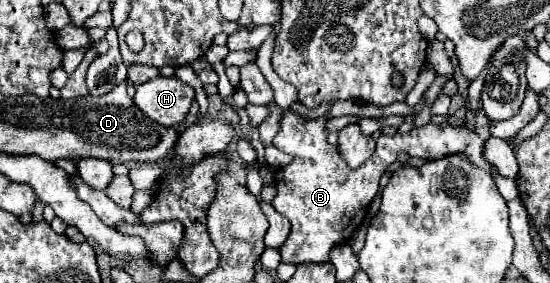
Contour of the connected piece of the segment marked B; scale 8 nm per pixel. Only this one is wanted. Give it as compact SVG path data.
M285 112L281 120L281 130L273 140L273 144L279 150L293 156L293 162L289 166L275 172L277 196L271 202L275 210L291 222L289 240L281 246L281 258L287 264L305 264L303 260L329 262L329 250L333 246L347 242L349 236L359 228L371 200L377 194L379 178L387 170L387 166L397 160L401 152L409 156L425 158L425 160L435 160L447 154L457 154L457 152L465 154L475 166L487 170L493 176L493 182L499 194L507 202L519 196L517 182L511 178L499 176L499 172L483 158L485 140L473 130L469 130L467 126L451 126L443 122L443 124L427 124L421 128L413 128L407 134L379 136L373 156L357 170L351 170L341 160L337 146L331 146L327 142L325 122L327 122L325 116L317 120L303 120L293 112Z

